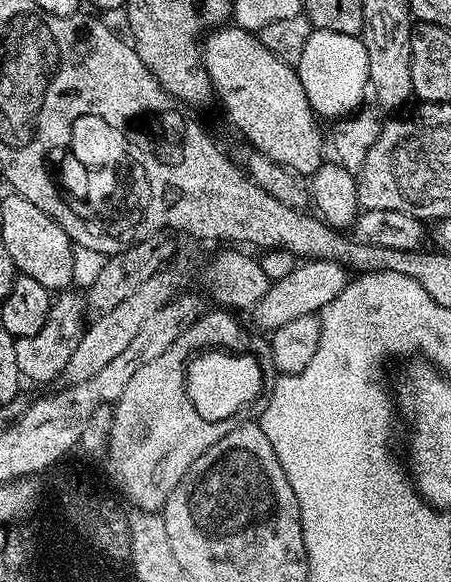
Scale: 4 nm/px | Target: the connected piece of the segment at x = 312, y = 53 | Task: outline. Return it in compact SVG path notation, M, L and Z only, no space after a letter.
M314 30L307 40L307 48L303 48L303 56L299 56L295 69L303 84L309 107L322 119L340 120L354 113L362 105L361 97L367 94L367 48L356 34Z

